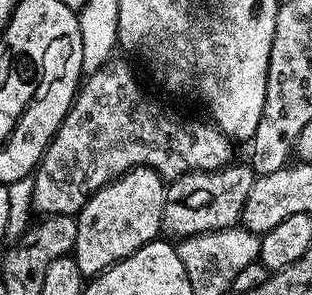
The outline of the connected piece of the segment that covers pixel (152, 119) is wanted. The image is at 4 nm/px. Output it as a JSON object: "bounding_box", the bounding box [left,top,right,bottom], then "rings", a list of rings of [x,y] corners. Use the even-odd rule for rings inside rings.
{"bounding_box":[32,60,234,216],"rings":[[[117,60],[106,62],[105,66],[84,79],[77,91],[77,97],[73,100],[73,107],[67,112],[61,127],[49,141],[49,147],[45,149],[45,155],[41,157],[41,163],[32,177],[34,184],[32,209],[41,216],[47,214],[75,216],[83,208],[83,204],[87,204],[89,197],[99,192],[99,188],[123,176],[128,170],[140,166],[159,172],[159,176],[166,180],[196,170],[222,170],[234,161],[234,139],[228,138],[222,130],[213,125],[212,121],[204,121],[200,122],[197,118],[180,118],[175,111],[160,106],[153,98],[148,98],[127,63]]]}

